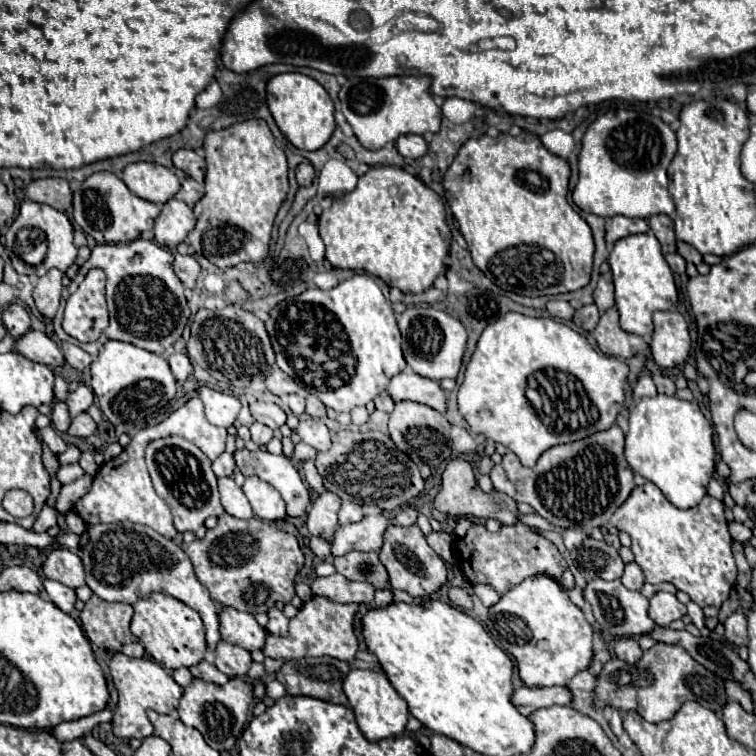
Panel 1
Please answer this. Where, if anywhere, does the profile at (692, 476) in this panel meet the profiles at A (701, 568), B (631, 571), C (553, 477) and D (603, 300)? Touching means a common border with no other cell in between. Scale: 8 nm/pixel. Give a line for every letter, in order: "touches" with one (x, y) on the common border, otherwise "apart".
A: touches (670, 501)
B: apart
C: touches (624, 453)
D: apart

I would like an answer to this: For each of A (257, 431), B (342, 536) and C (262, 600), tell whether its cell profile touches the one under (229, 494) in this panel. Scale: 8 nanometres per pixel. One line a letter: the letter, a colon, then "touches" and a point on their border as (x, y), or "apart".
A: apart
B: apart
C: touches (238, 517)

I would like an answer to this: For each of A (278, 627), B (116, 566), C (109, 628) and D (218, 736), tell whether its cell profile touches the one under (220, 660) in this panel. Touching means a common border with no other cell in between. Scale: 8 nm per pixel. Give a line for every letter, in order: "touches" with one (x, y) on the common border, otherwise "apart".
A: apart
B: touches (216, 645)
C: apart
D: touches (239, 677)

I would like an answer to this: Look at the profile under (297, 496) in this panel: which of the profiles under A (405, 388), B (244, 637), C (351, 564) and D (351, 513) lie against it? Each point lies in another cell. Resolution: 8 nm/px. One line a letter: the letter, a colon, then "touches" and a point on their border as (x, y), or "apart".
A: apart
B: apart
C: apart
D: apart

